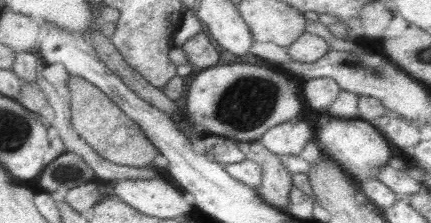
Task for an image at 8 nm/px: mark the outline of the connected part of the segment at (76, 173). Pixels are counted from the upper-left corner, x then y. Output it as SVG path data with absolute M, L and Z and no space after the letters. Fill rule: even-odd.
M66 152L52 160L42 174L38 176L38 186L50 194L54 202L64 202L66 192L70 188L82 186L82 184L92 184L94 180L92 168L82 162L82 158L74 152Z

